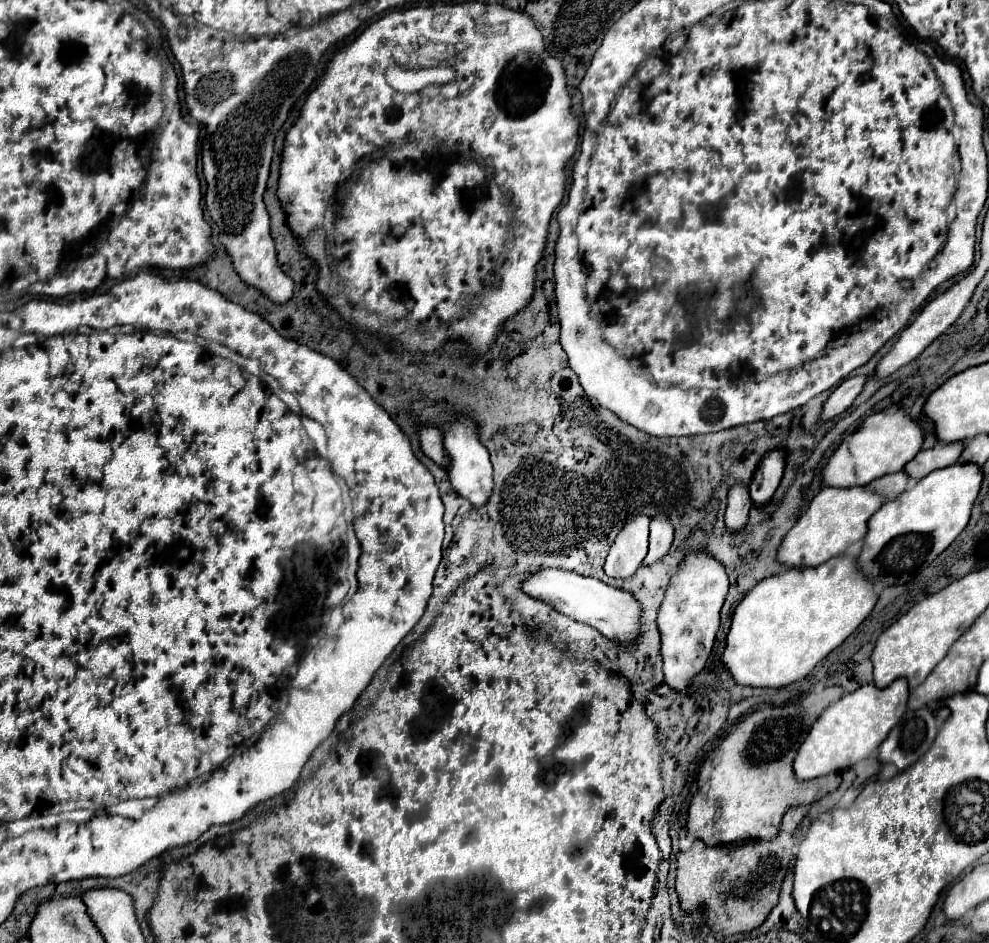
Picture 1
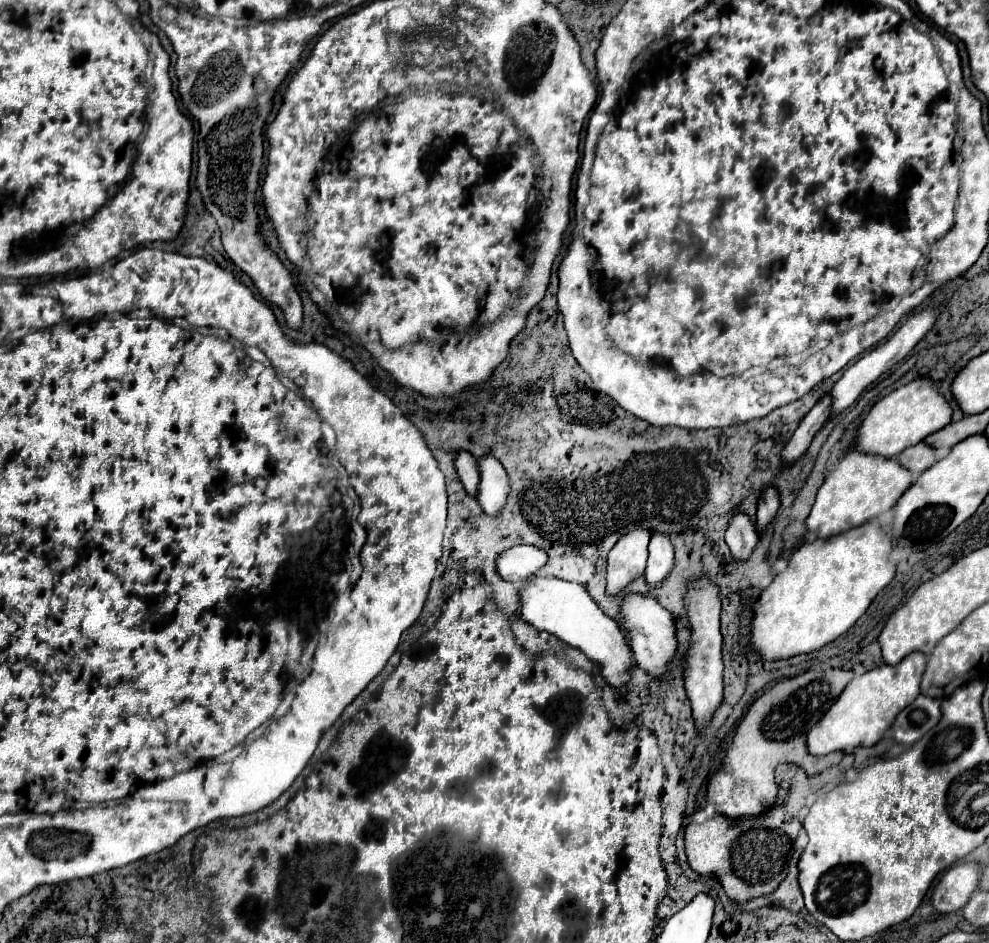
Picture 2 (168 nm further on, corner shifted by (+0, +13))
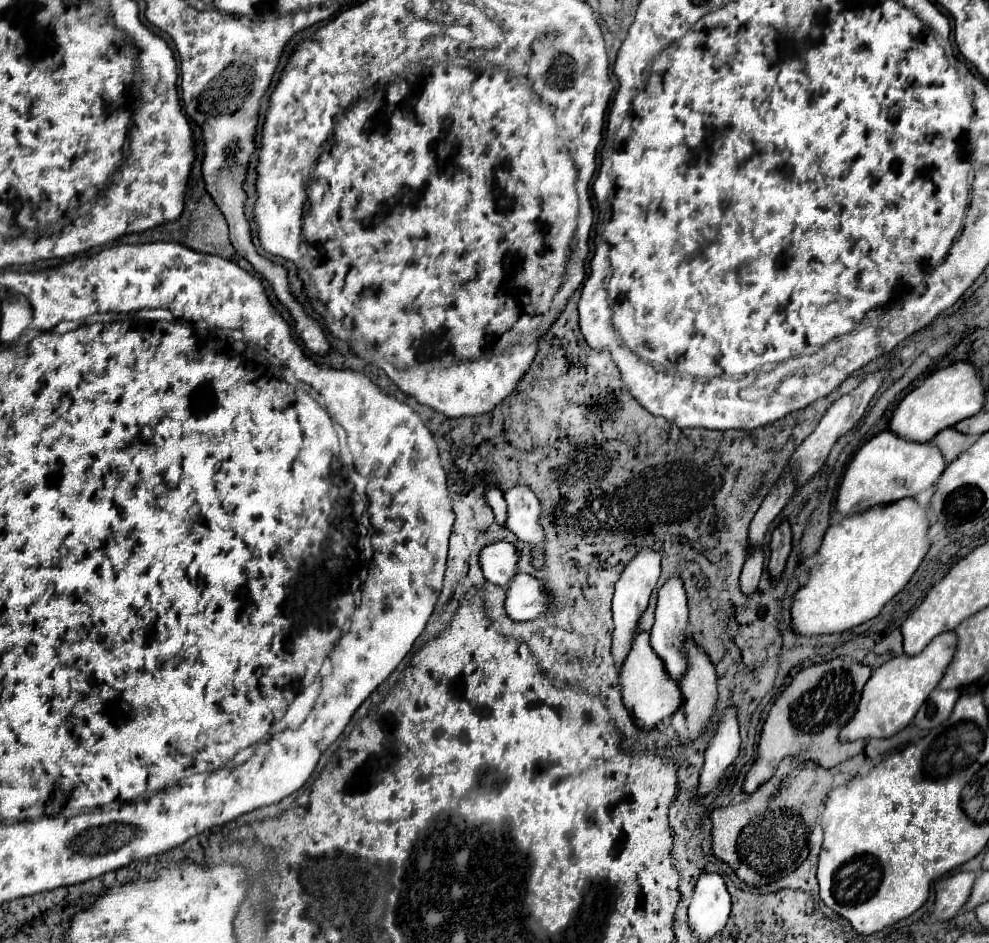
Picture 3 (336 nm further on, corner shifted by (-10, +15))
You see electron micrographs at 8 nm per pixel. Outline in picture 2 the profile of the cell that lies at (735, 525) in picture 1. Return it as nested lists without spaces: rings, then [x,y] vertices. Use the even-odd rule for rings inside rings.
[[[736,512],[726,530],[726,544],[736,560],[746,560],[758,542],[758,532],[746,512]]]

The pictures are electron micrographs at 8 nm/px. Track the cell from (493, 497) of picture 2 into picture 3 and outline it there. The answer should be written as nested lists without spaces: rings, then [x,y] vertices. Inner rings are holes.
[[[526,486],[510,488],[508,492],[504,492],[504,498],[508,502],[506,526],[516,534],[518,540],[530,544],[532,566],[538,570],[544,568],[546,566],[546,558],[544,558],[546,534],[540,524],[540,500]]]

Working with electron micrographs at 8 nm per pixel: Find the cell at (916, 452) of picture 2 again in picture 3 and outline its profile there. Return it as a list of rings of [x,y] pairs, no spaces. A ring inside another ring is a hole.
[[[946,428],[946,430],[942,430],[934,436],[934,442],[940,446],[946,462],[950,464],[972,442],[972,438],[966,436],[966,434],[960,434],[956,428]]]

